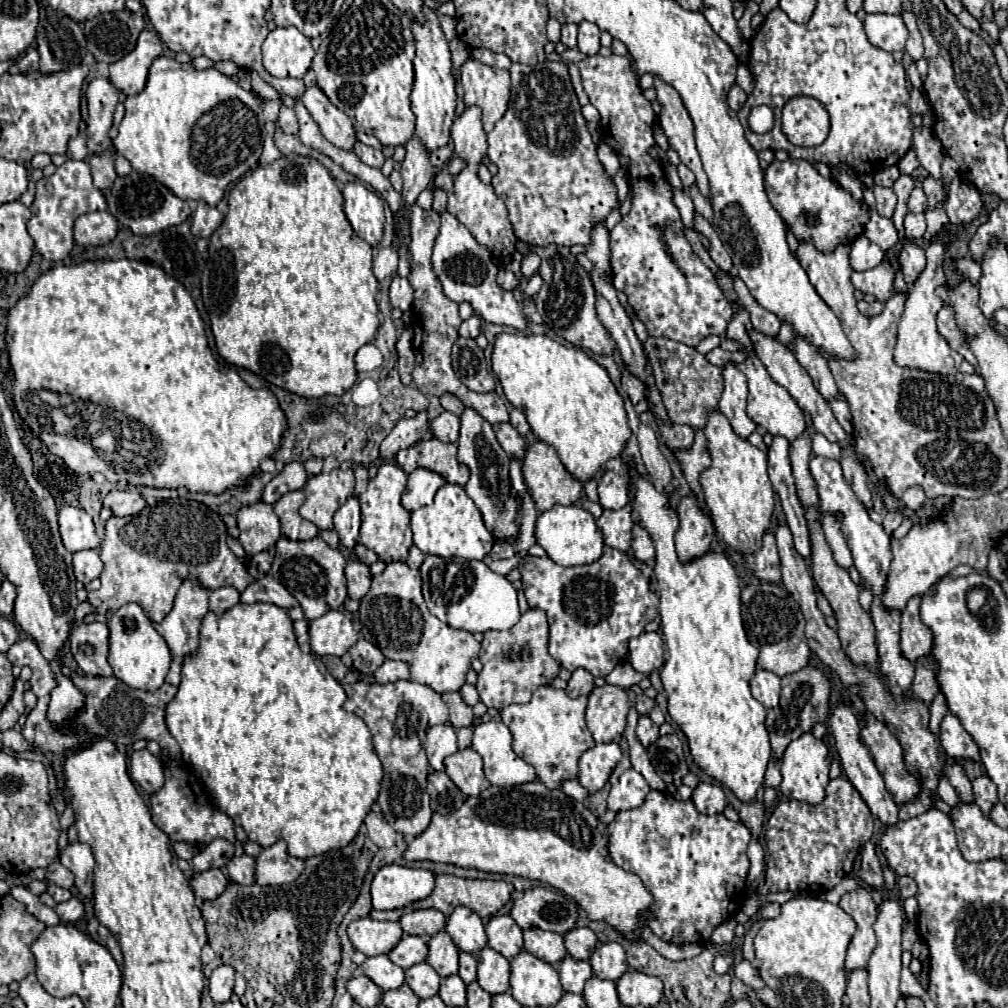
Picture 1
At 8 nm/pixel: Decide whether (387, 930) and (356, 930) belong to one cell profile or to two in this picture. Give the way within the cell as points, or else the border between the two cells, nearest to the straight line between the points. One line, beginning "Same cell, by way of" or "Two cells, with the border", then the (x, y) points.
Same cell, by way of (370, 942)

